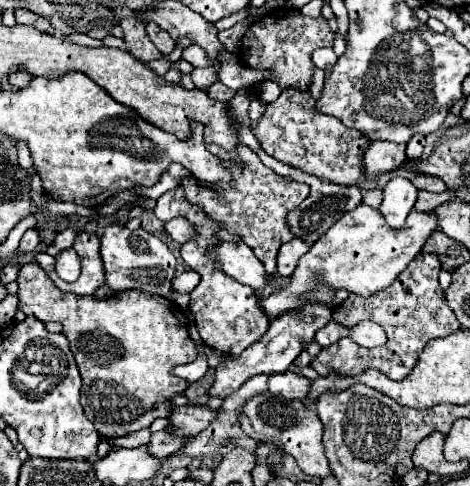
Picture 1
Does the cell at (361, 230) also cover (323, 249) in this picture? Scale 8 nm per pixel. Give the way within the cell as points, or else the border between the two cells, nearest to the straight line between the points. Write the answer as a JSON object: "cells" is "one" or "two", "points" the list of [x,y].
{"cells":"one","points":[[350,234]]}

